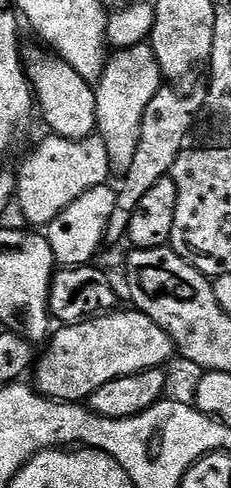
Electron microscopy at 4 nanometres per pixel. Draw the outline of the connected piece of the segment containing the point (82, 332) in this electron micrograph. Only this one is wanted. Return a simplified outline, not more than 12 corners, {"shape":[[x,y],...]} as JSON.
{"shape":[[109,311],[59,327],[33,387],[86,402],[104,382],[176,352],[148,314]]}

